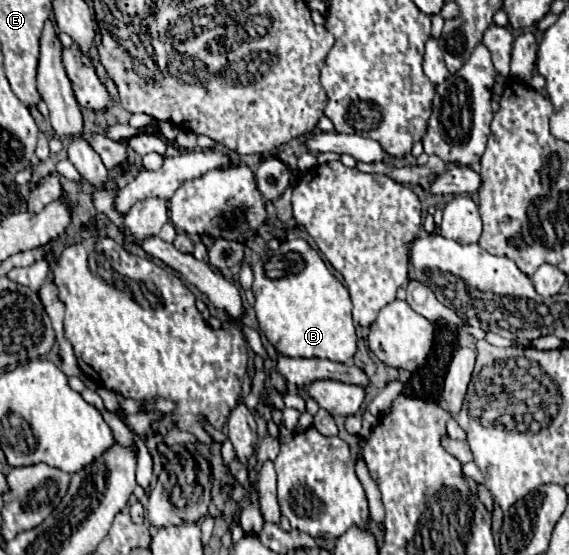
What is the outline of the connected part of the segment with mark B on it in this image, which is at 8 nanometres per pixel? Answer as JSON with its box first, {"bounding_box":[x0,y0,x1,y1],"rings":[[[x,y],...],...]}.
{"bounding_box":[254,240,356,364],"rings":[[[284,240],[278,250],[268,250],[254,264],[254,286],[256,320],[268,342],[282,354],[292,358],[328,358],[334,362],[350,364],[356,352],[356,330],[352,322],[352,302],[346,286],[326,268],[320,254],[308,246],[306,240]]]}

